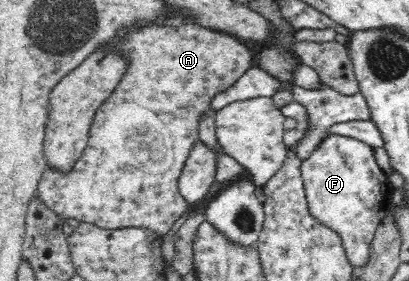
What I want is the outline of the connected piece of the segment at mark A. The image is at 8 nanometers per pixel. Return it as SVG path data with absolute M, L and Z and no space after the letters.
M191 21L188 23L176 22L172 24L168 22L165 24L151 23L144 26L130 26L124 34L120 32L118 38L109 38L105 43L97 44L96 51L113 51L113 54L125 58L125 62L129 65L127 65L127 69L125 69L125 73L121 76L121 81L117 84L113 93L105 99L100 108L95 112L90 125L90 136L88 137L86 148L77 160L77 163L75 163L73 171L65 173L65 175L55 174L54 170L48 167L45 173L43 173L41 181L38 183L37 197L63 219L73 217L73 219L78 219L80 222L97 225L97 227L103 229L145 228L165 235L173 227L173 223L181 215L185 215L185 211L189 209L189 203L182 197L178 183L181 171L183 171L185 161L187 161L191 149L199 143L199 125L201 125L201 119L205 115L213 115L215 109L210 105L213 97L216 97L217 93L223 93L223 91L227 91L227 89L233 87L241 79L241 76L245 75L245 72L251 68L251 51L249 51L242 40L221 31L204 28L197 23L191 23Z

